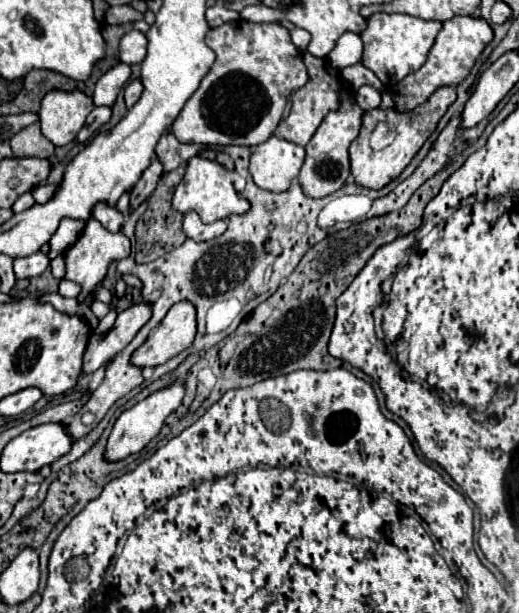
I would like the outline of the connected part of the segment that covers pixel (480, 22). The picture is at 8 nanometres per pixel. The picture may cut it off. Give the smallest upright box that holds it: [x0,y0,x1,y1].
[393,16,493,112]

